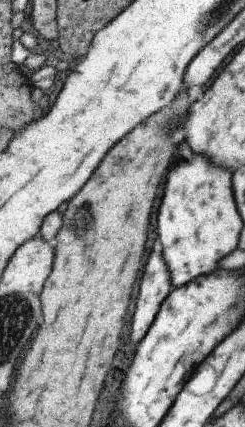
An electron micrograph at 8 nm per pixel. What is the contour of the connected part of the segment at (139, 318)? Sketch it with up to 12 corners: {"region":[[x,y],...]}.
{"region":[[151,254],[139,282],[131,344],[155,322],[172,291],[163,254]]}

